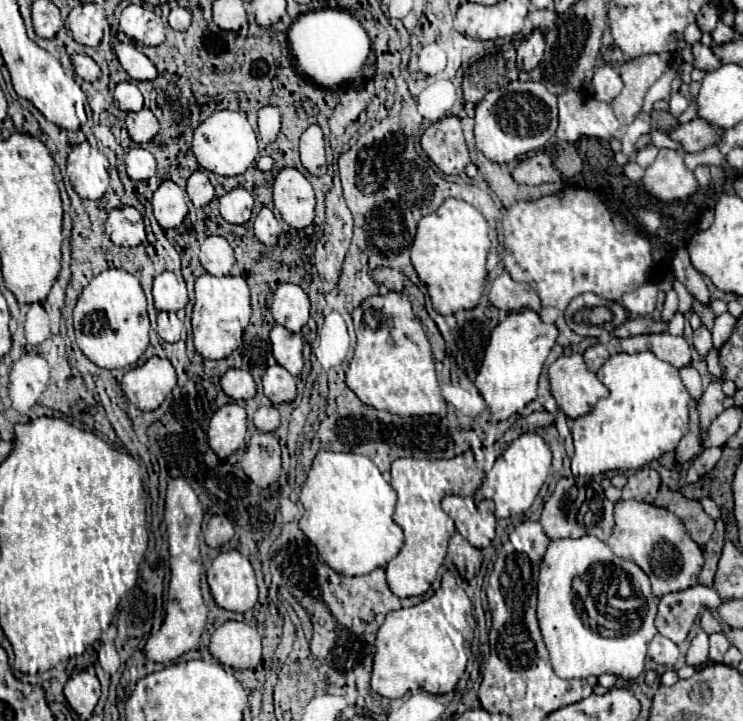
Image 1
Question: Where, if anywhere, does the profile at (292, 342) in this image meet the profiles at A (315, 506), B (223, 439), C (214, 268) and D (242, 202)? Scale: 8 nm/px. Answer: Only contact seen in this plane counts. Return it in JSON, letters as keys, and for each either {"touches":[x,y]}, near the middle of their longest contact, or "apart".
{"A":"apart","B":"apart","C":"apart","D":"apart"}

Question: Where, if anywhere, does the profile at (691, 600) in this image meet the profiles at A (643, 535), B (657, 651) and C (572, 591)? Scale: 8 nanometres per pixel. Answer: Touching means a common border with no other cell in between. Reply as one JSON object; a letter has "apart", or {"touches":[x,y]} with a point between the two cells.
{"A":{"touches":[679,590]},"B":{"touches":[666,637]},"C":{"touches":[655,615]}}

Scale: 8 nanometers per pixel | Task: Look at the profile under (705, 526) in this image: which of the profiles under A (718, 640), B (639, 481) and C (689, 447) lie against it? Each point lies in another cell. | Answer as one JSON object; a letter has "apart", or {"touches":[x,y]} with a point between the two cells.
{"A":"apart","B":{"touches":[657,492]},"C":"apart"}

